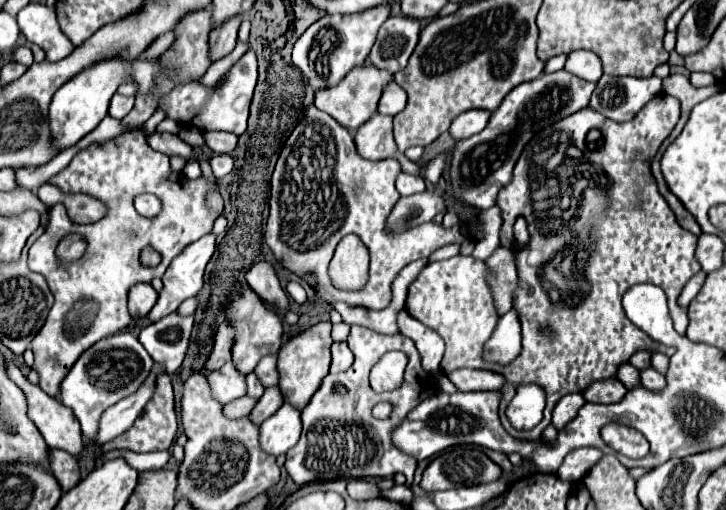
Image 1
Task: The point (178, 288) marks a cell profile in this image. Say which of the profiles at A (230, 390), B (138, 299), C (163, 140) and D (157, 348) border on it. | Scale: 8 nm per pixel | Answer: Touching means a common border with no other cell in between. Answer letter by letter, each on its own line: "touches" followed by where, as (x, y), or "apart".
A: apart
B: touches (154, 303)
C: apart
D: touches (163, 317)

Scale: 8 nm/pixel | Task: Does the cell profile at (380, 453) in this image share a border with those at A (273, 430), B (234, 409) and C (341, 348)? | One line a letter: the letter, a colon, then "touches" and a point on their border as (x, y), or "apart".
A: touches (300, 433)
B: apart
C: touches (353, 359)

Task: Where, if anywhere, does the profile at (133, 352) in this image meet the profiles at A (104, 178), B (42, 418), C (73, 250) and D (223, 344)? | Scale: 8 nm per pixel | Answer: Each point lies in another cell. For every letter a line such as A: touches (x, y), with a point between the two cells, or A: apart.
A: touches (81, 355)
B: touches (75, 417)
C: apart
D: apart

